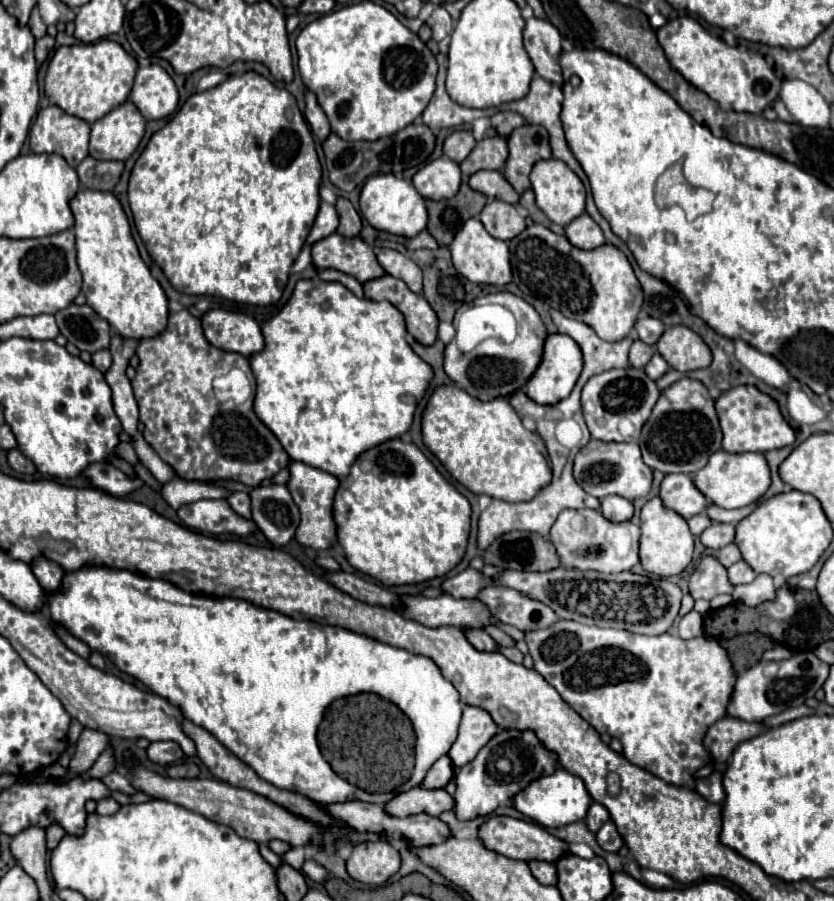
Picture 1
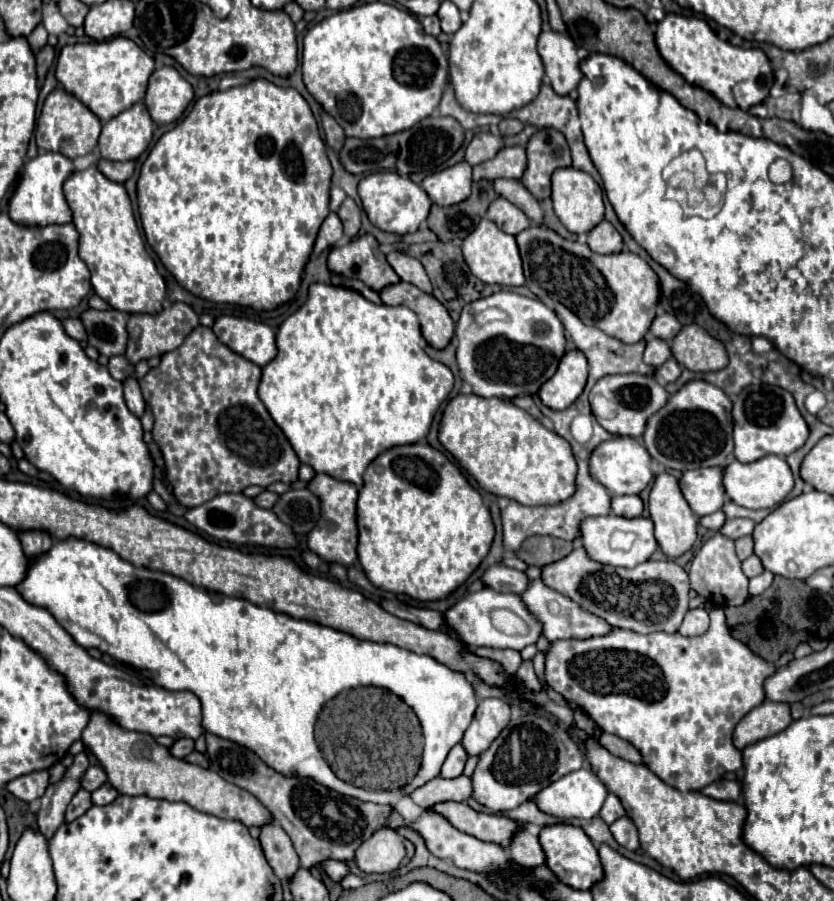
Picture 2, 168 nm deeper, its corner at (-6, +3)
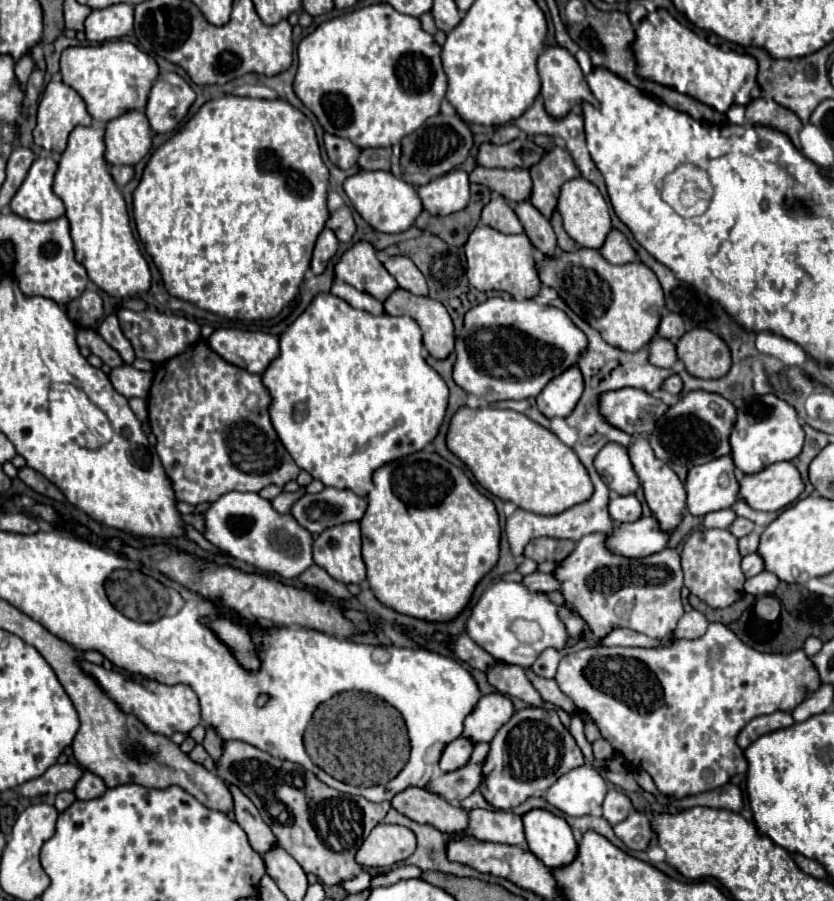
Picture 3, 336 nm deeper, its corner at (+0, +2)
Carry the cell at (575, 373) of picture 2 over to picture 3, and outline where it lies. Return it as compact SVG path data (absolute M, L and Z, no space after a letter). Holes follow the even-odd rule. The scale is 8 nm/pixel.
M568 367L562 375L554 377L536 397L538 409L548 417L568 417L584 391L582 373L578 367Z

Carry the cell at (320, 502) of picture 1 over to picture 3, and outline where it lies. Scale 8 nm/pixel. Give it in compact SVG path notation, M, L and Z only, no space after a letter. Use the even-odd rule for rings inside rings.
M340 523L338 527L328 527L314 539L314 561L326 569L336 581L342 583L362 583L366 579L366 567L360 555L360 525L358 523Z

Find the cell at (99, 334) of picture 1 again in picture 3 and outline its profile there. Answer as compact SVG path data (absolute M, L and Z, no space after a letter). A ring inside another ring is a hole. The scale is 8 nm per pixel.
M116 315L104 317L104 321L98 325L96 331L98 331L98 335L100 335L112 349L116 349L116 351L122 355L122 361L124 361L124 363L130 365L130 363L134 361L134 349L132 349L130 341L124 337Z

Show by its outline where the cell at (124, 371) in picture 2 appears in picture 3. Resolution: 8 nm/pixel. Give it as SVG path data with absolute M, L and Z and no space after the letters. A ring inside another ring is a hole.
M122 365L122 367L114 367L110 371L110 383L114 385L114 389L124 395L124 397L146 397L148 389L152 385L152 373L146 371L138 371L132 365Z

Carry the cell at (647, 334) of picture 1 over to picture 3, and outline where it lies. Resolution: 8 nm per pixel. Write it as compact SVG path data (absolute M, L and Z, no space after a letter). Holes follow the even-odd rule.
M676 313L664 315L660 321L660 327L658 327L658 335L662 335L664 339L670 339L670 341L678 341L684 335L682 317Z

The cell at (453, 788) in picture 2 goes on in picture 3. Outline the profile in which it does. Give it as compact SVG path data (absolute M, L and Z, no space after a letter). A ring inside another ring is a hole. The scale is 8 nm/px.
M468 763L452 773L444 773L442 777L430 781L426 791L444 797L452 805L458 805L462 799L472 795L480 783L482 783L482 765Z

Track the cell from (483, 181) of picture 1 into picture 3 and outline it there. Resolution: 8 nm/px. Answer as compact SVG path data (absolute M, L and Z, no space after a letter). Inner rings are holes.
M510 201L510 207L518 215L518 219L524 225L524 231L534 247L538 247L546 255L550 255L558 249L550 221L530 201L518 201L518 203Z

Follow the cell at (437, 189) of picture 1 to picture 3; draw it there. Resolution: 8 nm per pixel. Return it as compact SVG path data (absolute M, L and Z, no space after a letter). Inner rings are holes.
M456 169L438 179L432 179L426 185L420 185L416 191L426 211L432 215L450 215L466 207L470 199L468 185L468 173Z

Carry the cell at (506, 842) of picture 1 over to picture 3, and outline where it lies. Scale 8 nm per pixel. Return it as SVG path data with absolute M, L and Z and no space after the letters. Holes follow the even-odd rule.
M410 787L398 793L392 799L392 807L400 809L416 823L426 823L446 833L464 833L470 825L468 811L458 805L446 803L446 799L418 787Z

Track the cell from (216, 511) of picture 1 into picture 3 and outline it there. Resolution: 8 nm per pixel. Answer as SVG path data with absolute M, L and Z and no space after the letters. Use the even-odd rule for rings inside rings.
M230 491L210 503L204 515L204 537L232 557L282 579L296 579L314 563L310 531L302 529L292 515L280 515L274 511L272 505L258 493Z

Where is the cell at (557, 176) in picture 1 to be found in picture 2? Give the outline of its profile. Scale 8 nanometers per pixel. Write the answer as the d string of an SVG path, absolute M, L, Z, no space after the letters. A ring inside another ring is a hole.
M560 168L552 174L552 202L560 222L574 234L588 234L604 220L604 192L590 174L576 168Z

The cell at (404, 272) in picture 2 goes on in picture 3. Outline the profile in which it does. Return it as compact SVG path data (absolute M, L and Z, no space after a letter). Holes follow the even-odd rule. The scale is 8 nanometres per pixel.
M402 255L390 257L384 263L384 267L398 281L398 285L402 289L408 289L414 295L428 295L428 287L426 287L424 275L420 273L420 269L408 257L402 257Z

